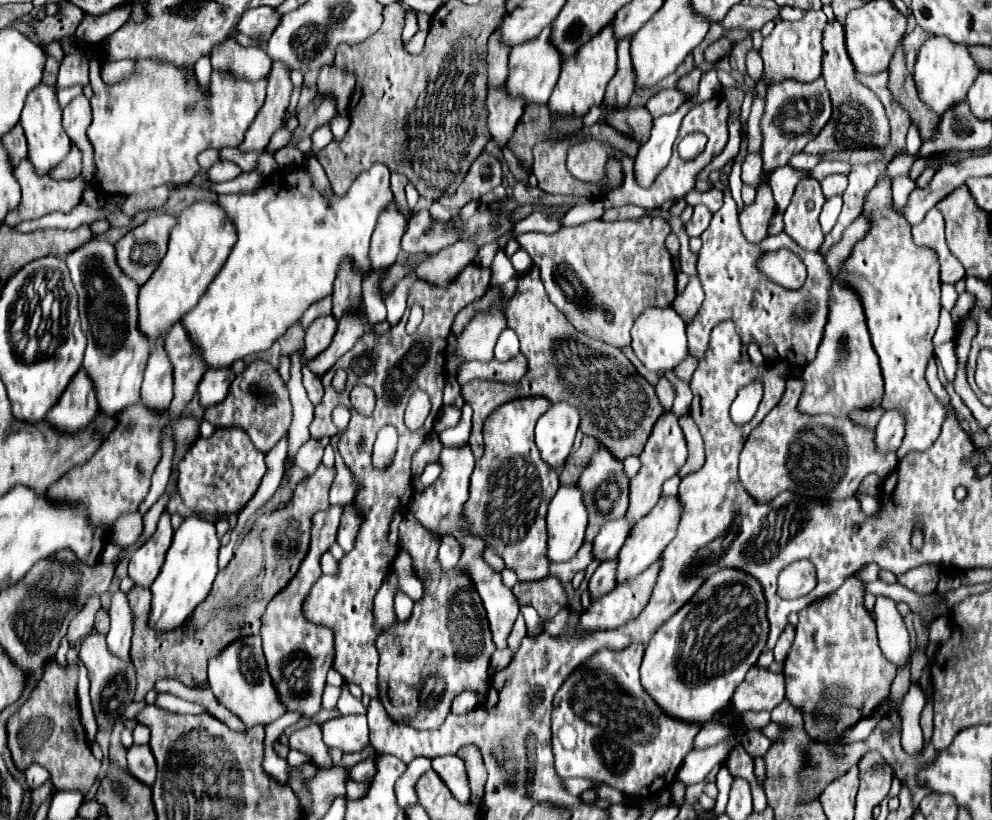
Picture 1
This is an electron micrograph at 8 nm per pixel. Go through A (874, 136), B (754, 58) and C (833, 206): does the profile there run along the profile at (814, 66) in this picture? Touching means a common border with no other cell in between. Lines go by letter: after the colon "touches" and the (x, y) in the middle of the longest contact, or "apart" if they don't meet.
A: touches (822, 49)
B: touches (762, 63)
C: apart

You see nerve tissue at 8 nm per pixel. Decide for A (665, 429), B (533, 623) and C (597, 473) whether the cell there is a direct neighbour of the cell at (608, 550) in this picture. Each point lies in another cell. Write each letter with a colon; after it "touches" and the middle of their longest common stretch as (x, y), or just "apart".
A: touches (628, 520)
B: apart
C: touches (603, 525)

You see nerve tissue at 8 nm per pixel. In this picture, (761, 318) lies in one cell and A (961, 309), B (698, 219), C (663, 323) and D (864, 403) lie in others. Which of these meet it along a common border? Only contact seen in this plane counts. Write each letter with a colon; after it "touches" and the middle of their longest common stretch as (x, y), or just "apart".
A: apart
B: touches (707, 225)
C: touches (687, 338)
D: touches (828, 312)

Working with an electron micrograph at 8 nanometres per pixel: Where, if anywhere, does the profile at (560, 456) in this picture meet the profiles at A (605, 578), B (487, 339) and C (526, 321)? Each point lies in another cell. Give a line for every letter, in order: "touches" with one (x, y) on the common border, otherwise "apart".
A: apart
B: apart
C: touches (571, 406)

